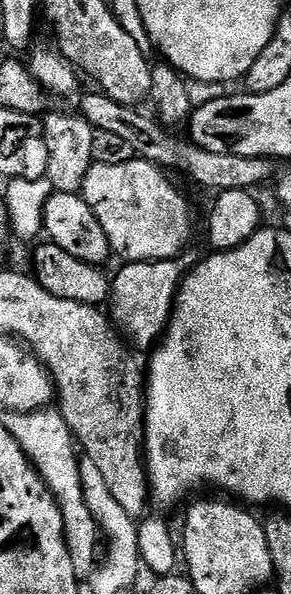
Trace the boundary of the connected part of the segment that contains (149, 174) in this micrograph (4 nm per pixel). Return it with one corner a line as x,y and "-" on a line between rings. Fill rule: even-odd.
133,160
126,164
94,164
86,172
82,191
98,223
106,232
111,253
127,262
176,259
189,245
192,210
169,175
159,166

